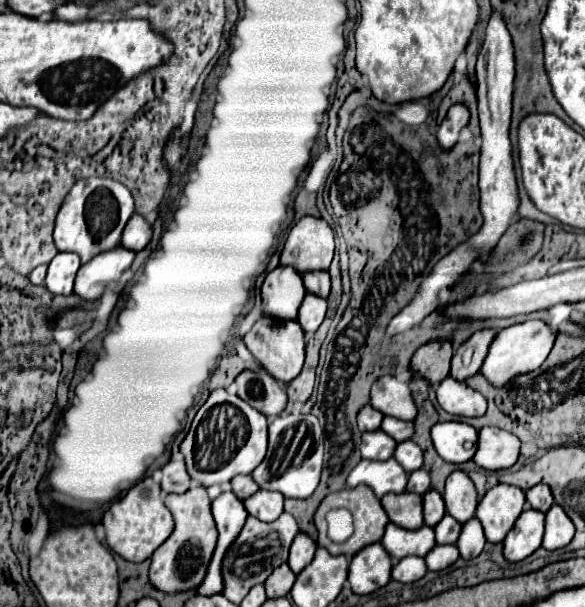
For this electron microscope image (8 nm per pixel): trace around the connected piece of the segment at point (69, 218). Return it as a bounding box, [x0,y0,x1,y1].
[54,177,134,265]

